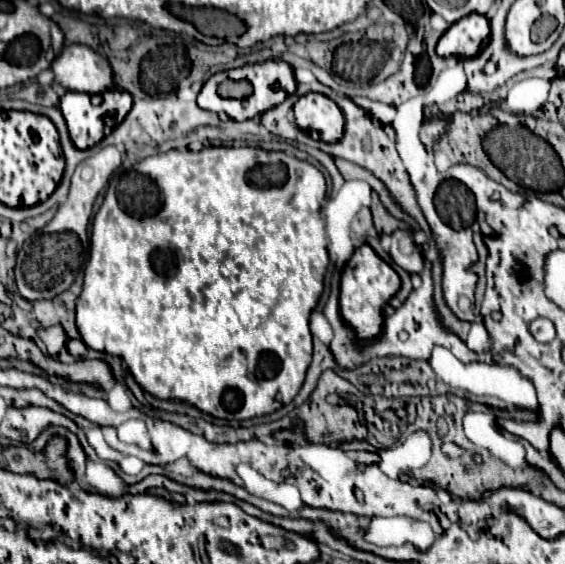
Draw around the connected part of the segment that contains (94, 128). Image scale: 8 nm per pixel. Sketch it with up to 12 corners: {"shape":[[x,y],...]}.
{"shape":[[67,91],[61,111],[77,149],[91,149],[109,133],[103,103]]}

